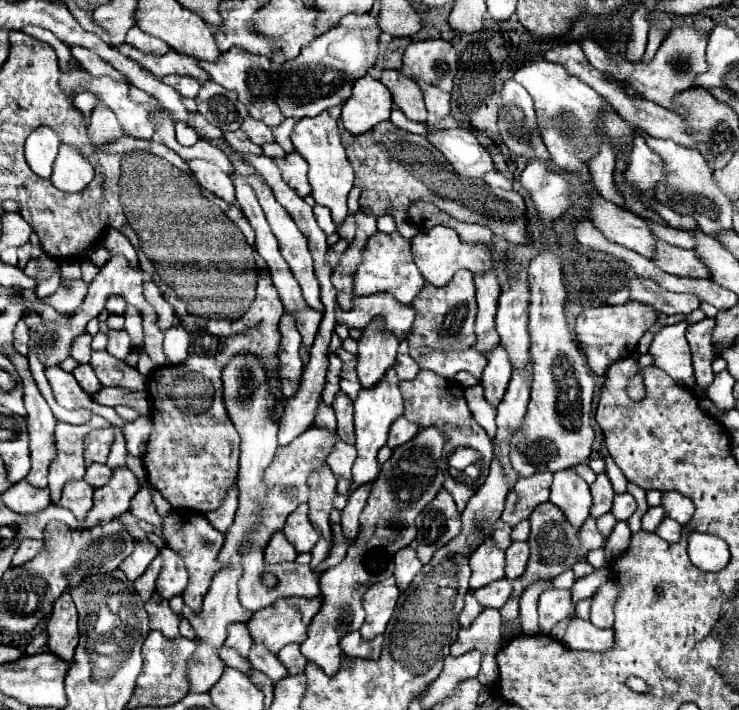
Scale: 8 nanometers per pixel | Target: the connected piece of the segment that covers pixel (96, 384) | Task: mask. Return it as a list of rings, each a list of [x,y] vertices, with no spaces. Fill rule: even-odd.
[[[80,364],[78,368],[74,368],[72,374],[78,380],[78,384],[84,388],[84,392],[88,392],[88,394],[94,394],[96,390],[102,388],[102,384],[96,378],[96,374],[94,374],[94,370],[92,370],[90,364]]]

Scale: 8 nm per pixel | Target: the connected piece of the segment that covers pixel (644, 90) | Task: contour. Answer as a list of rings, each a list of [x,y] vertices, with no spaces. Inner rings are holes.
[[[690,24],[676,26],[674,30],[670,30],[670,34],[666,36],[666,44],[660,46],[660,50],[656,52],[656,58],[650,64],[630,64],[624,58],[610,58],[606,54],[606,50],[602,46],[598,46],[592,38],[582,38],[580,48],[584,48],[588,62],[592,62],[592,66],[596,66],[598,70],[616,72],[616,80],[622,80],[622,78],[628,80],[634,88],[638,88],[638,92],[644,98],[680,114],[680,116],[686,116],[684,106],[678,106],[674,98],[676,98],[676,94],[692,88],[694,78],[706,70],[706,58],[704,58],[706,42],[708,42],[708,34],[700,32],[698,28],[694,28]]]

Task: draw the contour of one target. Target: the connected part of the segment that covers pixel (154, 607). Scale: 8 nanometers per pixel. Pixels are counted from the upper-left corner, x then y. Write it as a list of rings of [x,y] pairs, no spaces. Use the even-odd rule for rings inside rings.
[[[156,592],[152,594],[152,598],[146,602],[146,612],[150,616],[150,628],[152,630],[160,630],[166,638],[178,638],[178,624],[180,624],[180,616],[176,616],[170,606],[168,600],[160,598]]]

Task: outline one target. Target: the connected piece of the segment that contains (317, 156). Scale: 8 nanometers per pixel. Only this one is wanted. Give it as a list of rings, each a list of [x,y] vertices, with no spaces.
[[[322,112],[314,118],[302,118],[292,132],[292,144],[294,144],[296,152],[300,152],[300,156],[308,162],[308,180],[310,180],[312,196],[314,196],[316,204],[330,208],[334,224],[342,226],[348,216],[346,198],[354,184],[354,172],[346,158],[344,146],[340,142],[338,122],[334,118],[330,118],[328,112]]]

